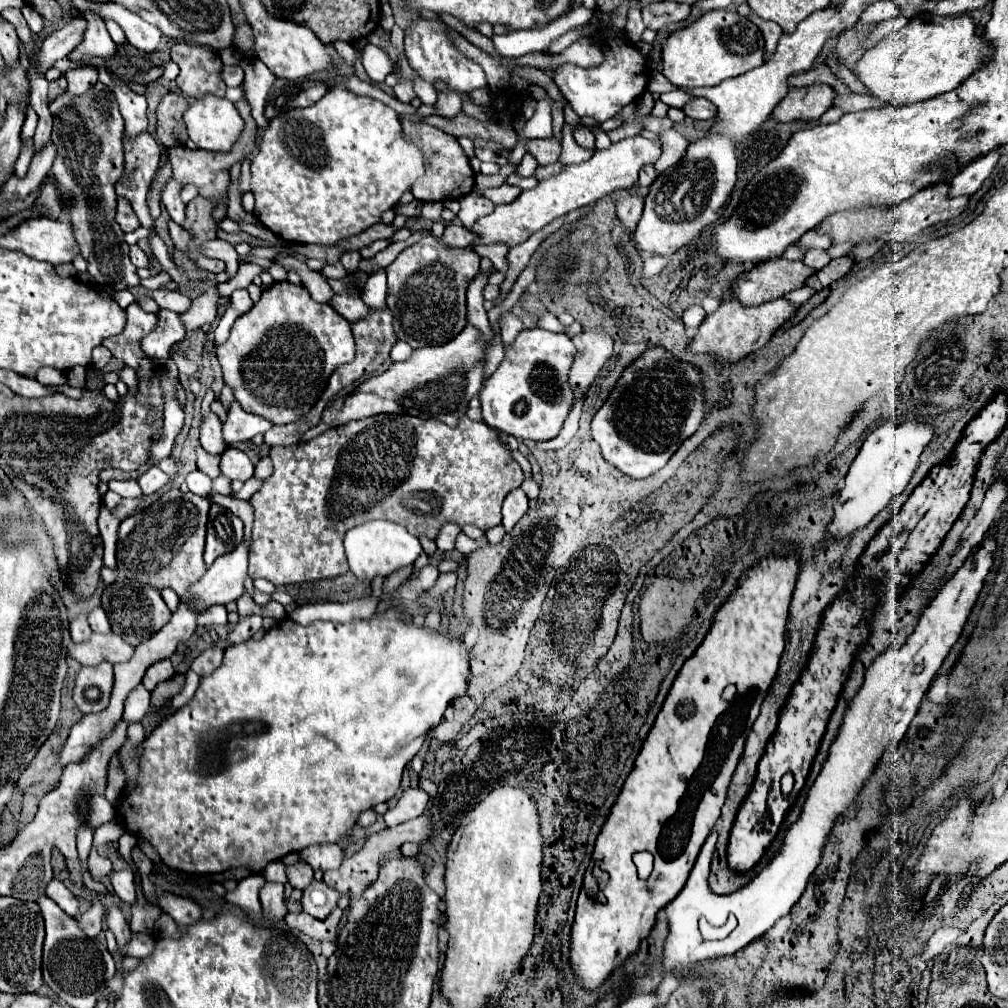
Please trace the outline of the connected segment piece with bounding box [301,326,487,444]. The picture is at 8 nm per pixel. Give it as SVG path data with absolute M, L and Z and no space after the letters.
M465 326L463 332L443 344L413 350L405 362L393 362L387 372L367 378L355 392L347 394L341 402L337 398L325 412L321 422L303 434L301 442L309 442L329 428L345 426L351 420L361 420L375 414L411 414L419 418L435 418L449 426L457 426L457 420L465 414L469 400L483 386L483 350L487 342L479 342L479 330Z

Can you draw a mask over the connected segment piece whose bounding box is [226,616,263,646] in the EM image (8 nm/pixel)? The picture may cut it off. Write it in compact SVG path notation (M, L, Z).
M247 616L247 618L239 620L239 624L226 638L227 646L249 640L261 626L263 626L263 618L259 618L259 616Z

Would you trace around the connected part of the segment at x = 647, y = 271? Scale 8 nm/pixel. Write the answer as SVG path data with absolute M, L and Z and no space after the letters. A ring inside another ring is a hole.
M647 256L645 258L645 262L643 262L643 270L641 270L641 276L643 278L651 278L651 276L657 276L663 268L665 268L665 264L667 264L669 260L667 258L655 258L655 256Z

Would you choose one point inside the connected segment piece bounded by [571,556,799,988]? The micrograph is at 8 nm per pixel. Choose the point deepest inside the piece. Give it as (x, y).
(672, 798)

